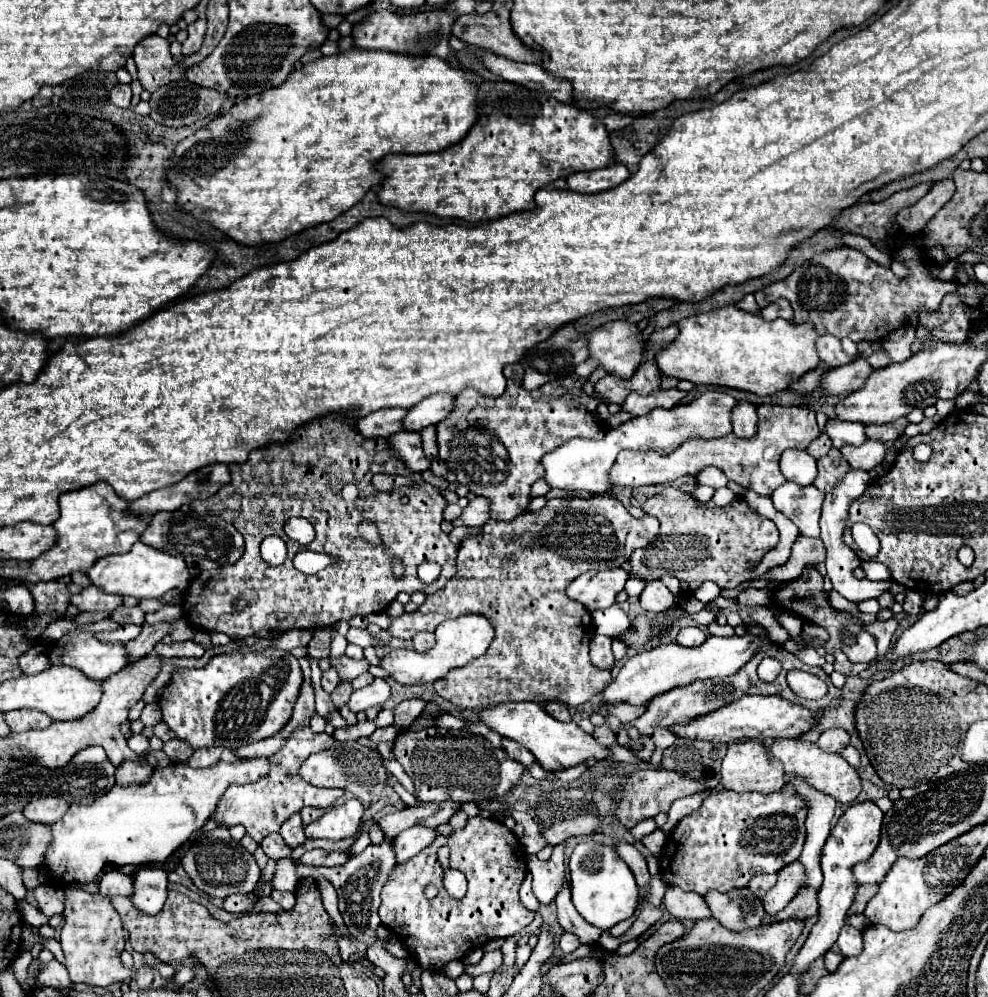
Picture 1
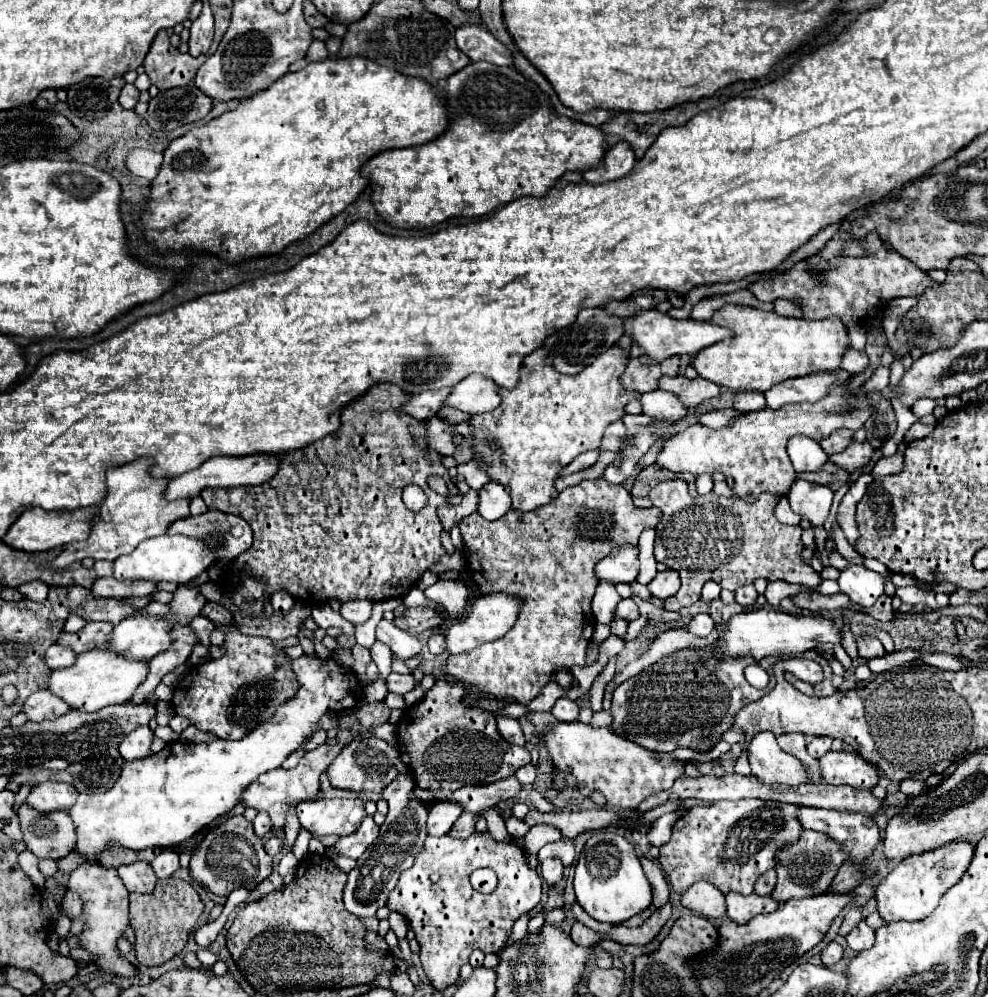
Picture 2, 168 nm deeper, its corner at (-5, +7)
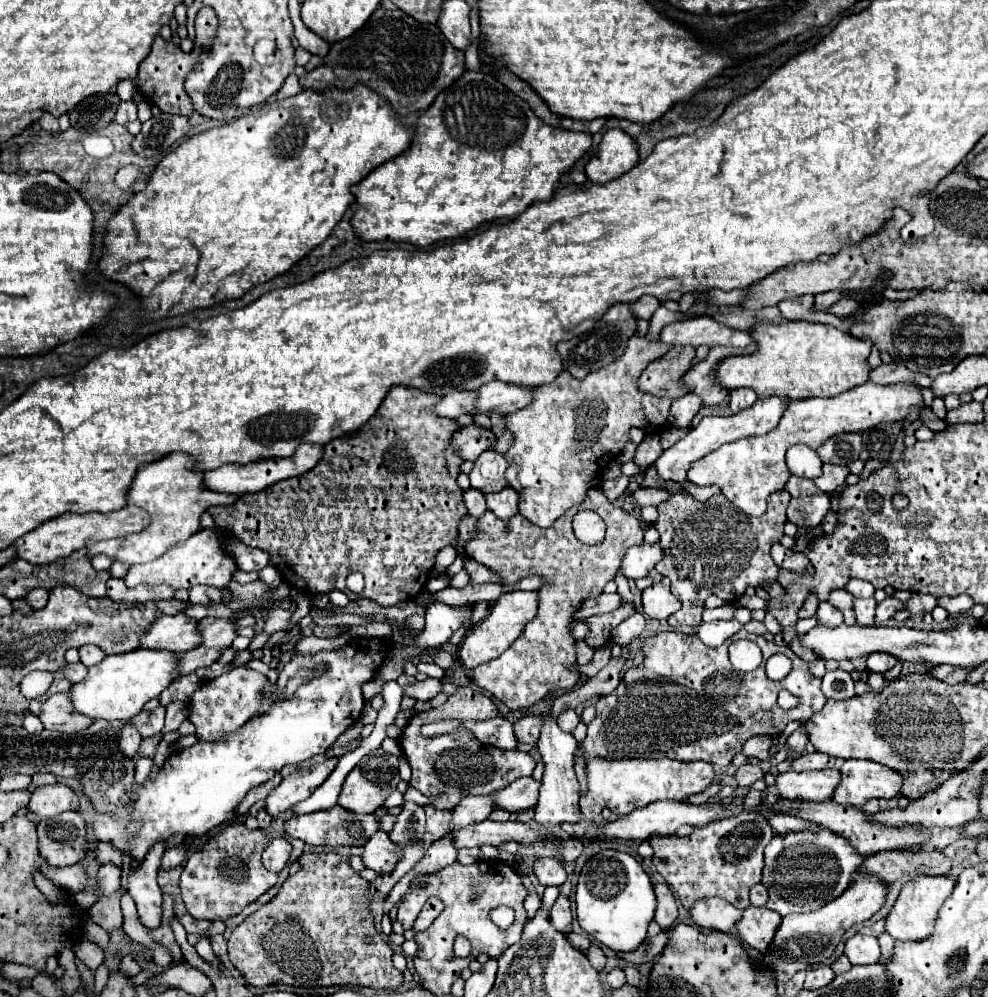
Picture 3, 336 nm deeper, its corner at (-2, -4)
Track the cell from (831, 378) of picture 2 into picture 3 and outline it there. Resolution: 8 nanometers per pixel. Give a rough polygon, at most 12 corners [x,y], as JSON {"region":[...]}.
{"region":[[781,398],[751,410],[707,416],[653,464],[665,482],[687,481],[691,462],[725,442],[767,434]]}

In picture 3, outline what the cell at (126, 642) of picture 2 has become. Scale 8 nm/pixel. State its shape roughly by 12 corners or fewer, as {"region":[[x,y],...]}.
{"region":[[185,614],[151,624],[141,648],[183,654],[199,646],[197,620]]}

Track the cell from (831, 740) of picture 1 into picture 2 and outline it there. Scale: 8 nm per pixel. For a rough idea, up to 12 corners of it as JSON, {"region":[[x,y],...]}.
{"region":[[812,737],[808,753],[820,759],[832,747],[830,737]]}

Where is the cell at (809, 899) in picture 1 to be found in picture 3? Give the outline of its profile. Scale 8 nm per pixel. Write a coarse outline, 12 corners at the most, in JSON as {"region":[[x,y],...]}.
{"region":[[939,850],[883,852],[865,860],[861,874],[885,882],[901,876],[949,876]]}

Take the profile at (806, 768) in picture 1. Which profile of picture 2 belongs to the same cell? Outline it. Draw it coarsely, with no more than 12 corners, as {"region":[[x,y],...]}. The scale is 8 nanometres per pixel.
{"region":[[828,751],[820,771],[830,785],[872,789],[878,771],[860,755]]}

